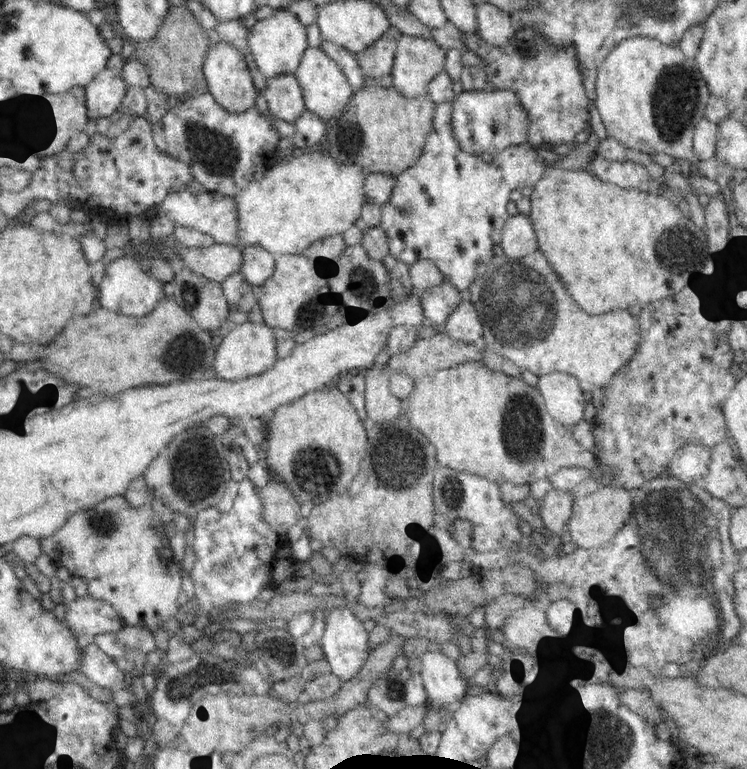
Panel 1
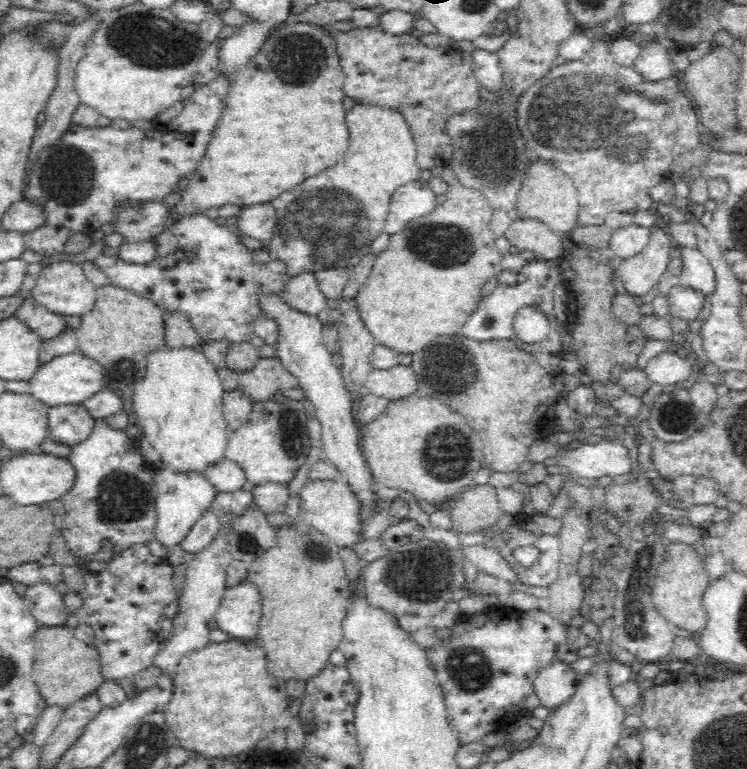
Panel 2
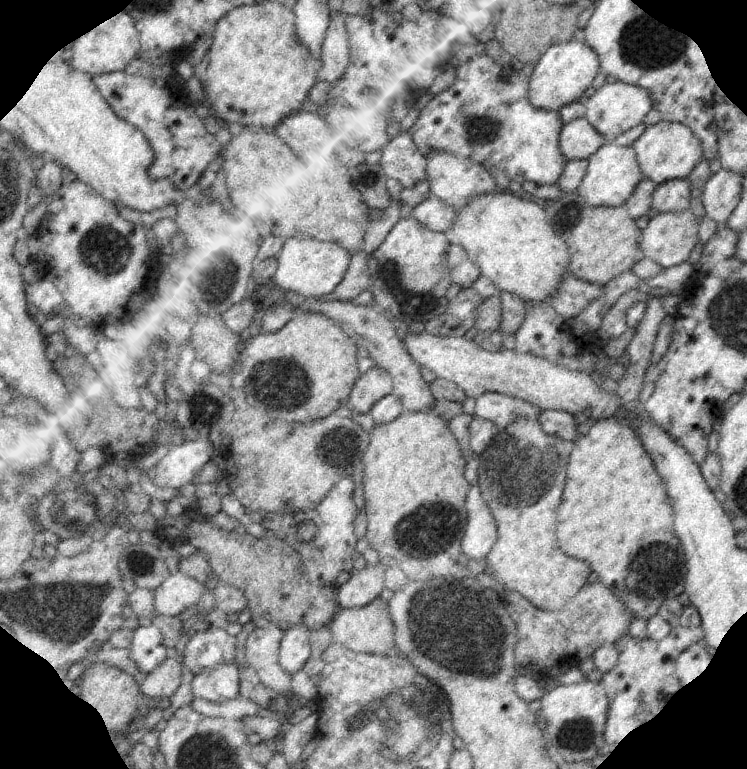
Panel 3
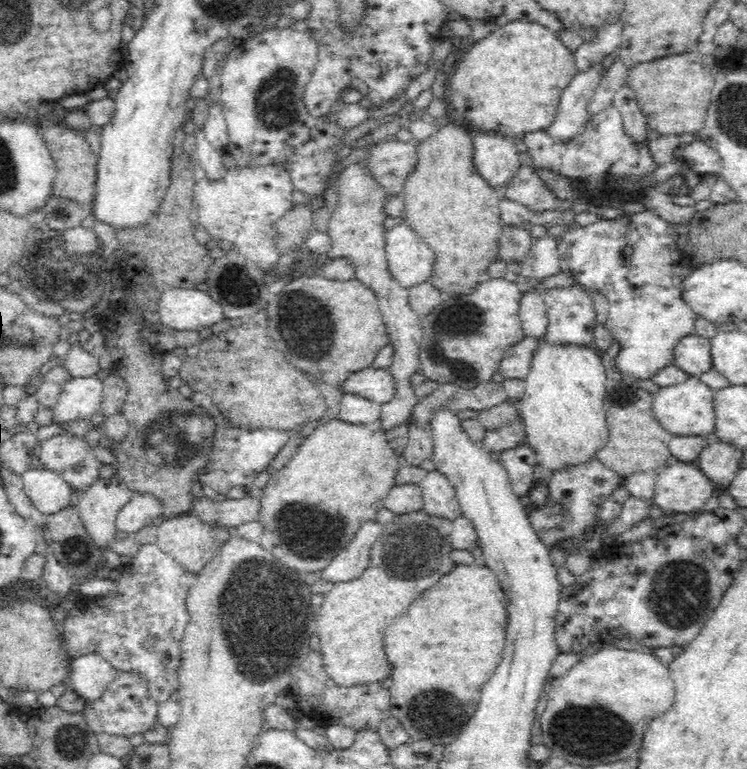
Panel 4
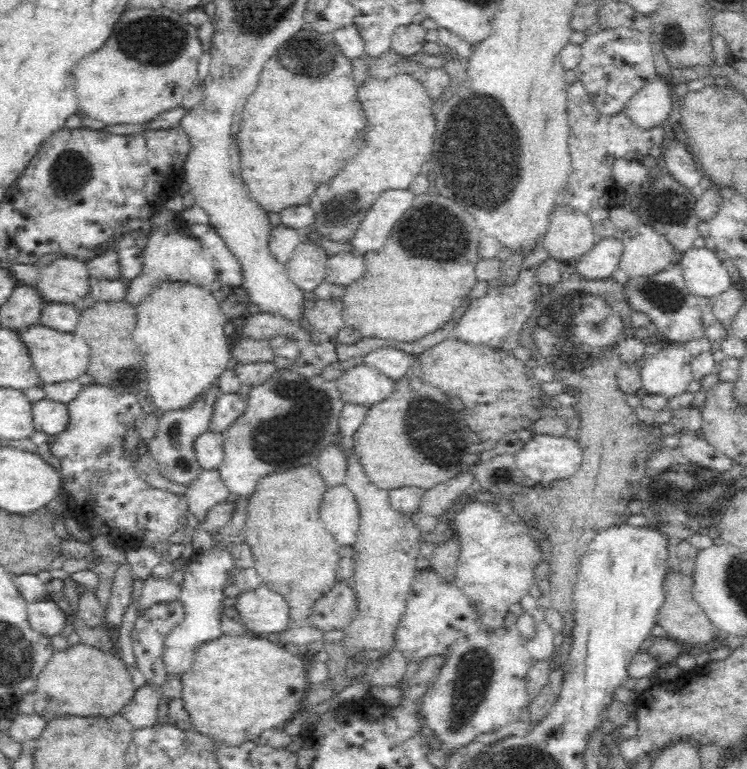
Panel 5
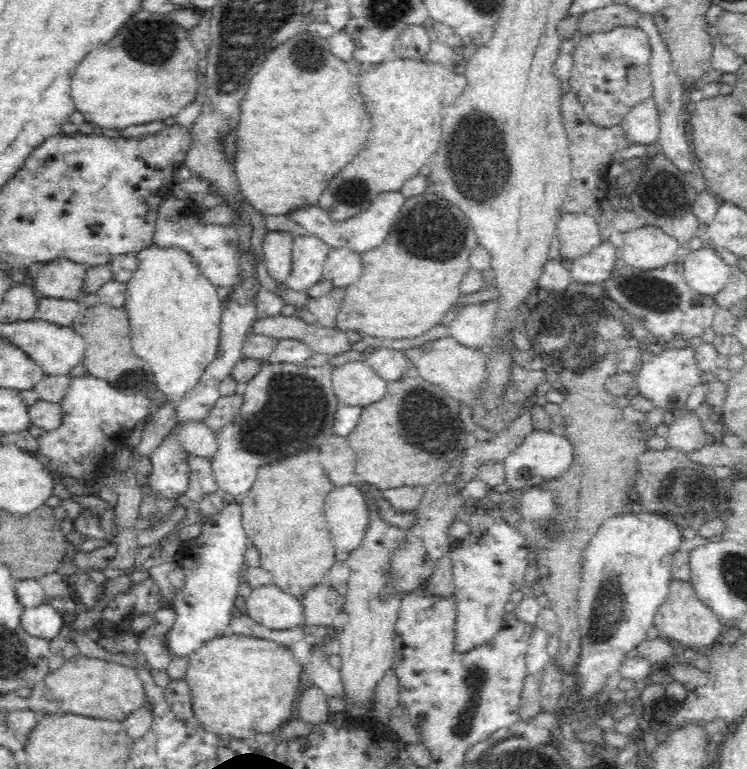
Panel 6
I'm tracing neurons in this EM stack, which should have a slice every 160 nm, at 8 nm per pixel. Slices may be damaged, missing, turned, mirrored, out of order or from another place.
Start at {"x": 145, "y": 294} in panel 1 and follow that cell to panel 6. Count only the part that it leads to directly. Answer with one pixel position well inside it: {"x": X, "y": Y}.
{"x": 273, "y": 607}

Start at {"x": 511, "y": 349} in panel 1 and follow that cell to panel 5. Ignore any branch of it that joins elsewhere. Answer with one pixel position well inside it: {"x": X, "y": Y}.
{"x": 401, "y": 130}

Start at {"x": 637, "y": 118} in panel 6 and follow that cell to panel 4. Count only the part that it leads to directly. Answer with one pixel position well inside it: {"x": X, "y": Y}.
{"x": 88, "y": 674}

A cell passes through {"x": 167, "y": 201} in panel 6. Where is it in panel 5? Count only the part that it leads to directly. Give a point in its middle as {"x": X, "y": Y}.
{"x": 179, "y": 251}

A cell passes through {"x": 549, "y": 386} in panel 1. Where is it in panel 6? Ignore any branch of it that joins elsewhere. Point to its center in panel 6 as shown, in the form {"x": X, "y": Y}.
{"x": 364, "y": 232}

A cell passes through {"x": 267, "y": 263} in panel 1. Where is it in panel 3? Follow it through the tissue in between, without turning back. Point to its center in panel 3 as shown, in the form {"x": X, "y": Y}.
{"x": 436, "y": 216}

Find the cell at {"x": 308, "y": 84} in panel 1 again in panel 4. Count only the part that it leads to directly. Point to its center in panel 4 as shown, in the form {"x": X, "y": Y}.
{"x": 687, "y": 411}

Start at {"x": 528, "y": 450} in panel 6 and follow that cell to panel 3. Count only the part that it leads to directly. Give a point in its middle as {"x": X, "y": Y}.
{"x": 177, "y": 467}

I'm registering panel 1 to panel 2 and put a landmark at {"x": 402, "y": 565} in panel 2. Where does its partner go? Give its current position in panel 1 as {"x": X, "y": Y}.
{"x": 200, "y": 442}

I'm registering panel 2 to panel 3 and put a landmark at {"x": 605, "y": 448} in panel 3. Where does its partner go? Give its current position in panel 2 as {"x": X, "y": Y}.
{"x": 256, "y": 179}

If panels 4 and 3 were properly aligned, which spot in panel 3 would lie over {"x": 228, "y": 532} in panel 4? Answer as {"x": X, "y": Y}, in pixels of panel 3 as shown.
{"x": 375, "y": 588}

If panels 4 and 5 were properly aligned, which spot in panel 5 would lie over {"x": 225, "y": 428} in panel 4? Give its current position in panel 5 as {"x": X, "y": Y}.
{"x": 522, "y": 340}

